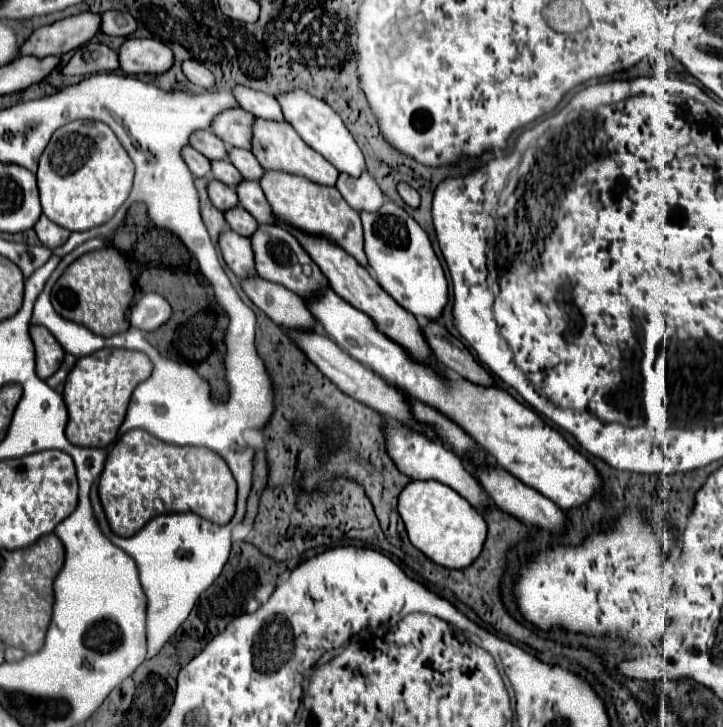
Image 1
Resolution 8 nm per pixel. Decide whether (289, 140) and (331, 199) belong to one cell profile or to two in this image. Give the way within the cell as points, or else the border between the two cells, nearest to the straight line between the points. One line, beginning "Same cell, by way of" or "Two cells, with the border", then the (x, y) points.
Two cells, with the border (264, 169), (290, 172), (291, 174), (298, 174), (299, 176), (306, 176), (306, 178), (309, 178), (309, 180), (317, 182), (317, 184), (335, 186)

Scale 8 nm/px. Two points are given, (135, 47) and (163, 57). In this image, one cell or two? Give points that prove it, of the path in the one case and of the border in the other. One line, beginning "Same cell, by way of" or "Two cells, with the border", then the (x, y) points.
Same cell, by way of (159, 63)

